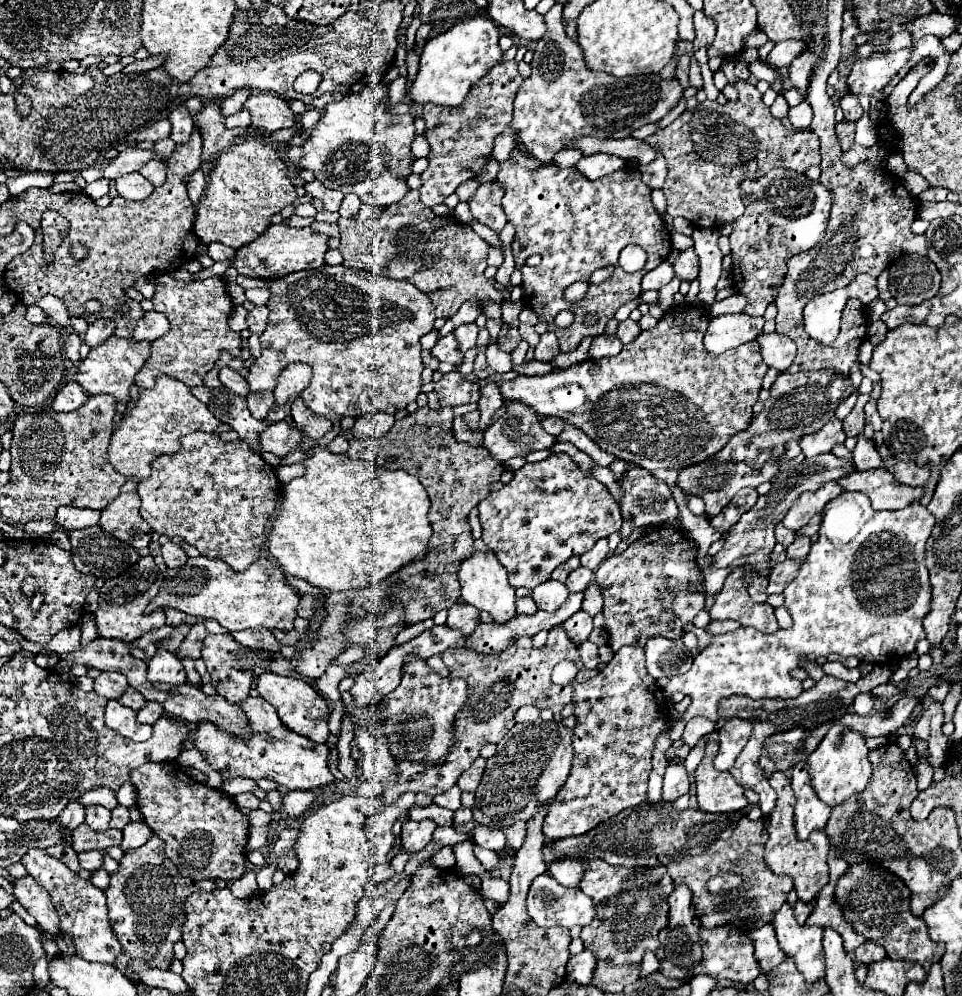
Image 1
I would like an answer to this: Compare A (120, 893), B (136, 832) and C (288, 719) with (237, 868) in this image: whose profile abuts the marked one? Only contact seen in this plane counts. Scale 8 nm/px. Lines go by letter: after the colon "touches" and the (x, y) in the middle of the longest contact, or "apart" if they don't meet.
A: touches (169, 859)
B: touches (148, 826)
C: apart

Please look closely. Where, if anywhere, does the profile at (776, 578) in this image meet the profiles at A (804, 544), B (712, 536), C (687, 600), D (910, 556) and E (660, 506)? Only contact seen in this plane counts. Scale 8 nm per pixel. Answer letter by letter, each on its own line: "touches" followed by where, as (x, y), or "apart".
A: touches (796, 558)
B: apart
C: apart
D: touches (796, 576)
E: apart

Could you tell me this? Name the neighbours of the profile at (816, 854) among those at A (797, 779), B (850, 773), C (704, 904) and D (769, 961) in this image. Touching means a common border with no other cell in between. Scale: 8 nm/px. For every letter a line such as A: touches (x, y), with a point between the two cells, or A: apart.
A: touches (793, 813)
B: apart
C: touches (765, 861)
D: apart

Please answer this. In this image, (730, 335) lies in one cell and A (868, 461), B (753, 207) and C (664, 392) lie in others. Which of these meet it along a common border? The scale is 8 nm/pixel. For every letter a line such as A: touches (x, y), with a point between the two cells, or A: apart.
A: apart
B: touches (751, 315)
C: touches (722, 352)

